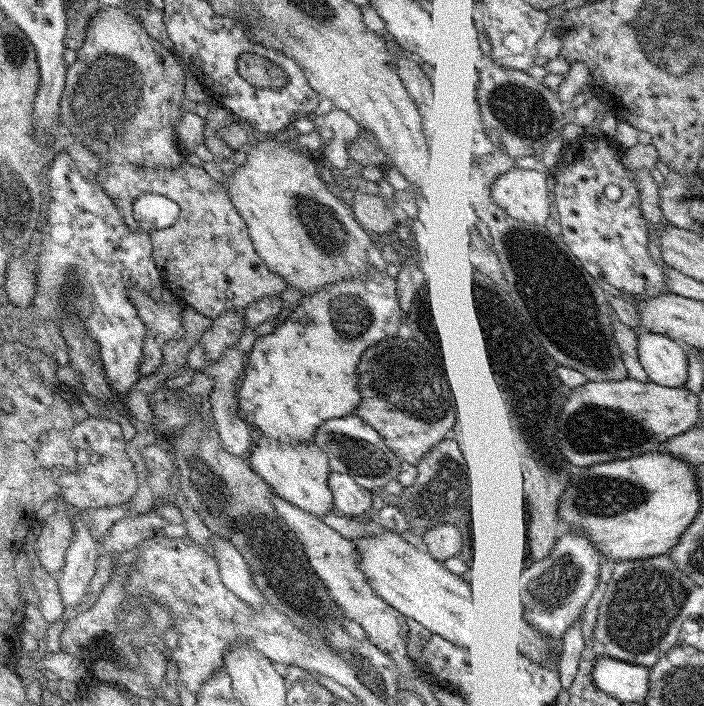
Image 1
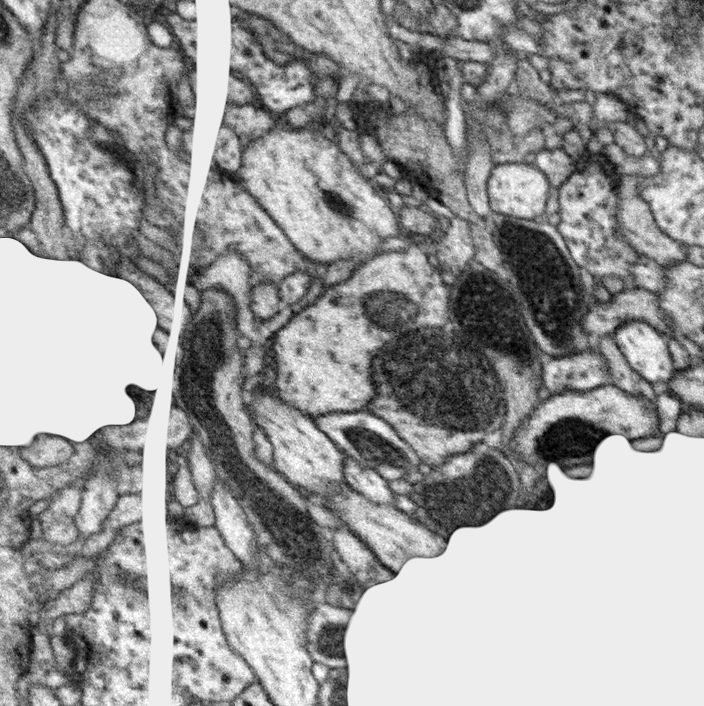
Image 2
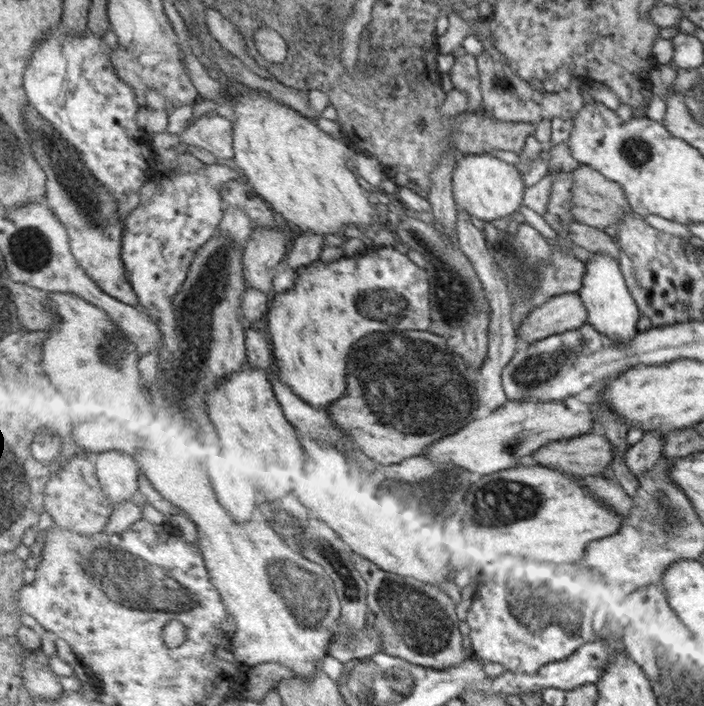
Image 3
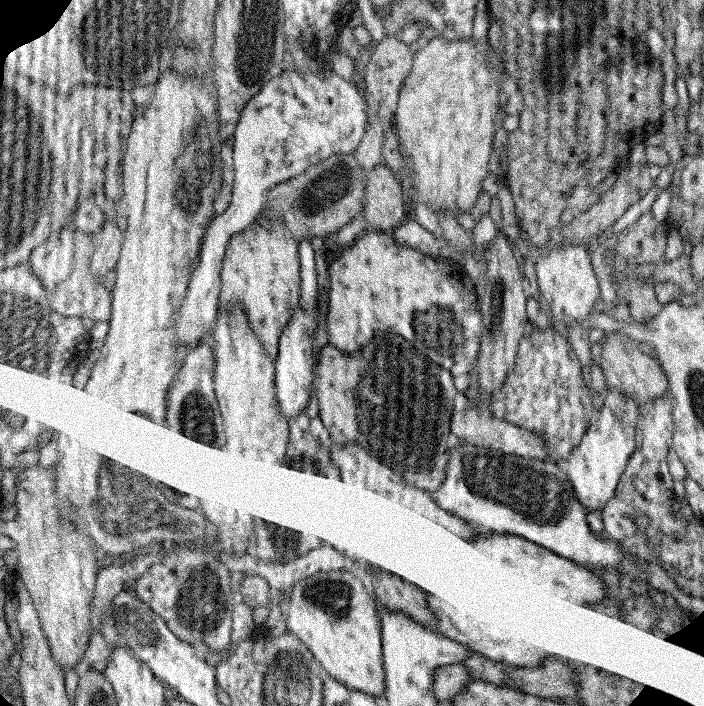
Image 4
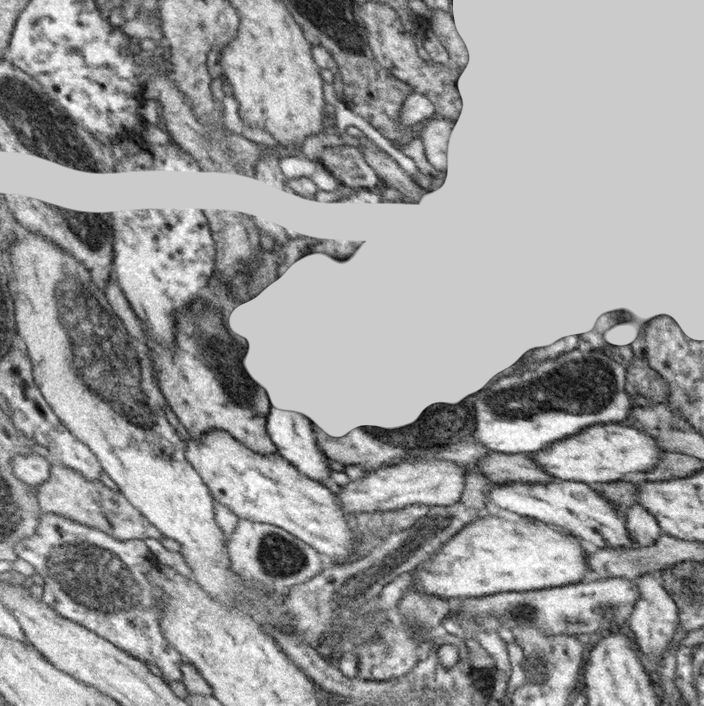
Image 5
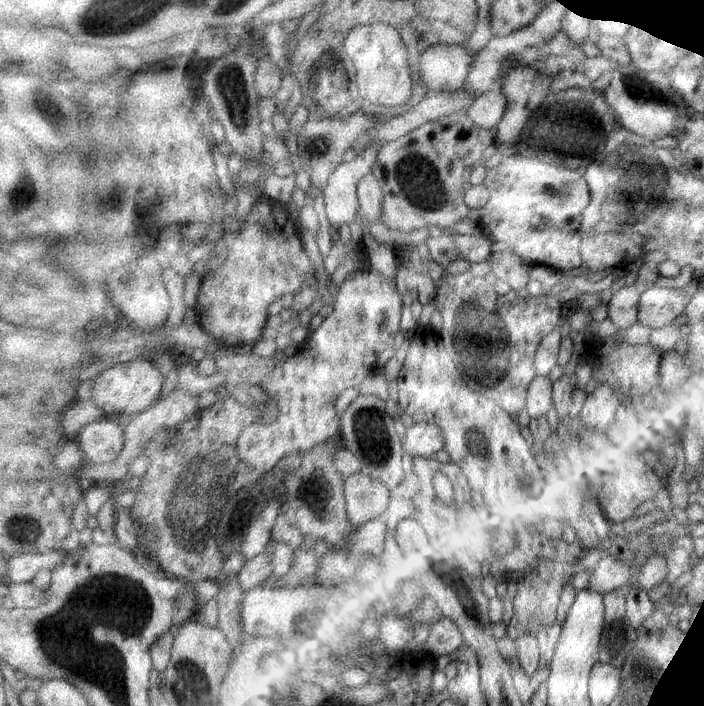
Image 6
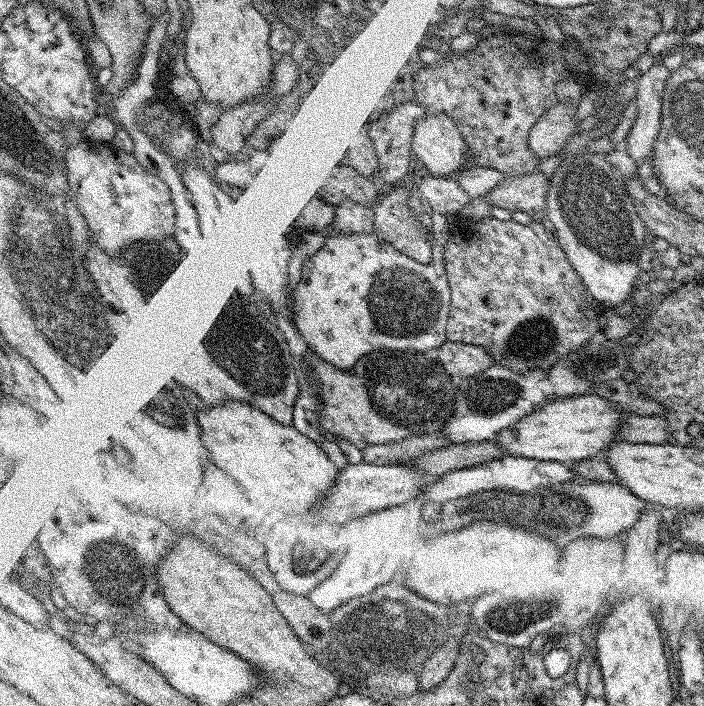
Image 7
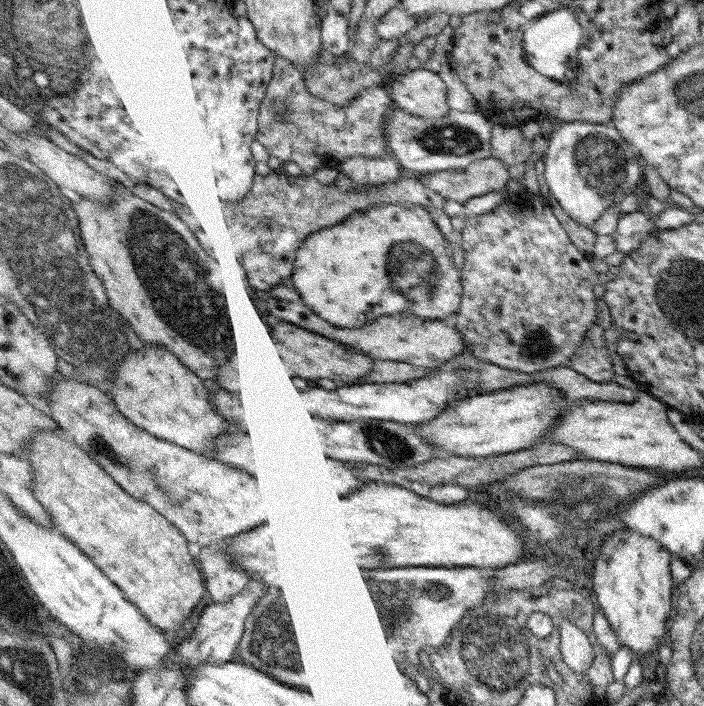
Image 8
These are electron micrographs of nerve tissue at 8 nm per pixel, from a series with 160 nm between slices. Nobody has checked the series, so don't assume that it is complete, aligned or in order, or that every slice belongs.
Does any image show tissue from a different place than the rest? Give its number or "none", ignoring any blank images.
6

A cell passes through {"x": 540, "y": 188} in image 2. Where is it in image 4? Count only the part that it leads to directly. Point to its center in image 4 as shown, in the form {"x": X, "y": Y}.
{"x": 567, "y": 278}

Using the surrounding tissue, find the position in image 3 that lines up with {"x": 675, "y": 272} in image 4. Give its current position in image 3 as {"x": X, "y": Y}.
{"x": 545, "y": 93}

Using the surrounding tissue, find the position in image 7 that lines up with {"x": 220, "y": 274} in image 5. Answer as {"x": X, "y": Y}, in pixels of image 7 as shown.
{"x": 191, "y": 241}

